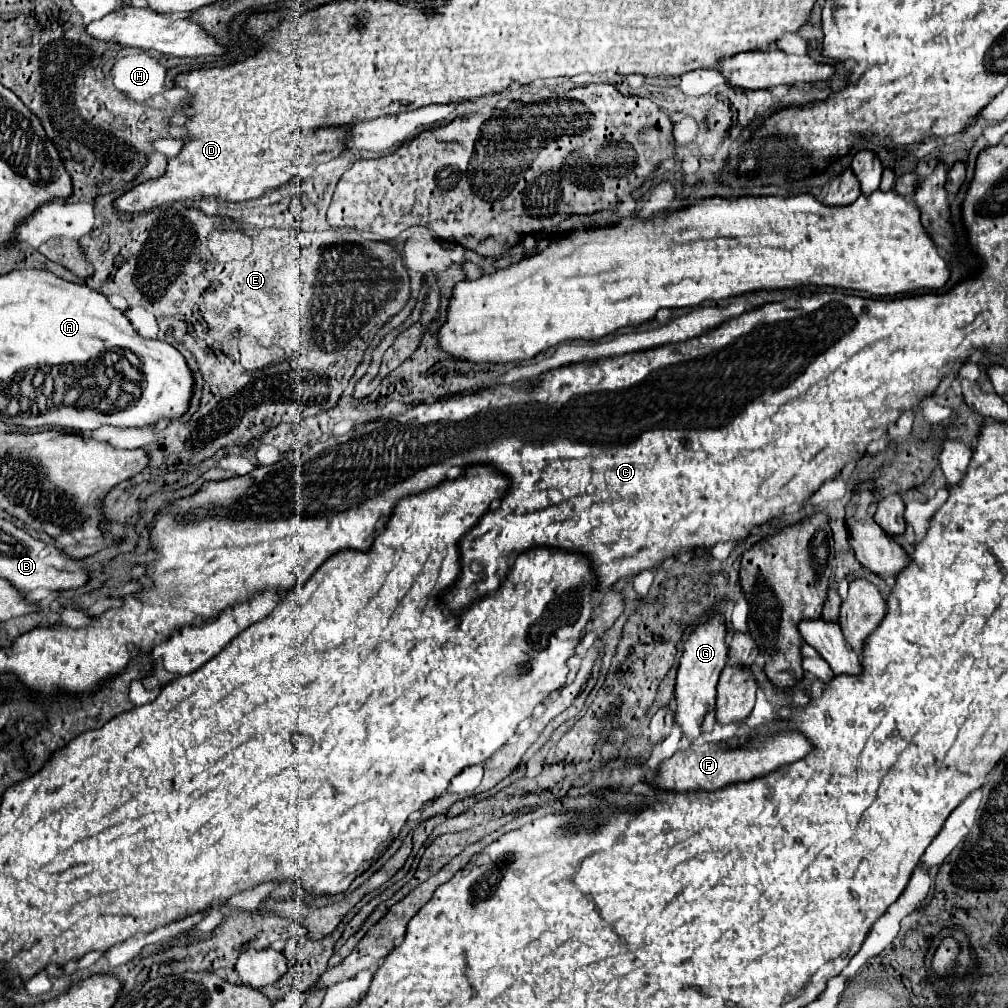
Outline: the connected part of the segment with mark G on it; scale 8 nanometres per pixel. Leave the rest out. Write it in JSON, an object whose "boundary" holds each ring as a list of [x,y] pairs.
{"boundary":[[[721,616],[711,618],[705,624],[699,624],[691,638],[685,642],[685,652],[681,658],[681,664],[677,668],[677,680],[675,680],[675,722],[681,726],[683,736],[691,740],[691,736],[701,736],[701,724],[699,718],[703,718],[707,712],[715,710],[715,686],[719,680],[721,670],[727,664],[727,630],[725,620]]]}

